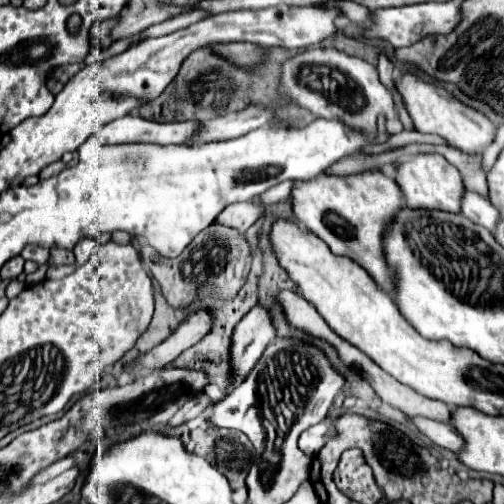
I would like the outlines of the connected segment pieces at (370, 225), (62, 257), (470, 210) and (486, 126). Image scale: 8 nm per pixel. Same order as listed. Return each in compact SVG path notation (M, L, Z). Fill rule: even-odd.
M377 169L353 173L353 175L319 175L309 181L293 181L291 209L295 219L323 239L335 255L347 255L361 265L383 291L393 293L395 277L385 263L381 237L383 229L391 223L393 215L405 207L401 189L397 183Z
M57 247L50 251L49 265L73 265L75 263L75 256L72 250L59 249Z
M465 191L463 193L463 205L461 205L461 215L469 217L473 223L495 231L495 225L499 221L499 211L491 205L489 199L473 193L473 191Z
M403 73L395 81L395 91L401 95L401 101L407 109L407 113L411 115L411 119L415 121L417 131L441 135L449 141L449 145L459 147L465 153L477 153L483 147L491 145L491 141L495 137L495 125L481 111L465 105L447 89L427 83L413 73Z

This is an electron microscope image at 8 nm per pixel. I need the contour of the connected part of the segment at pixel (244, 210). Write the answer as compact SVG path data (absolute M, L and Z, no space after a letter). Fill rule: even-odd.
M243 201L243 203L233 203L225 207L219 217L215 219L217 225L227 225L239 233L245 233L261 215L263 207L255 201Z

